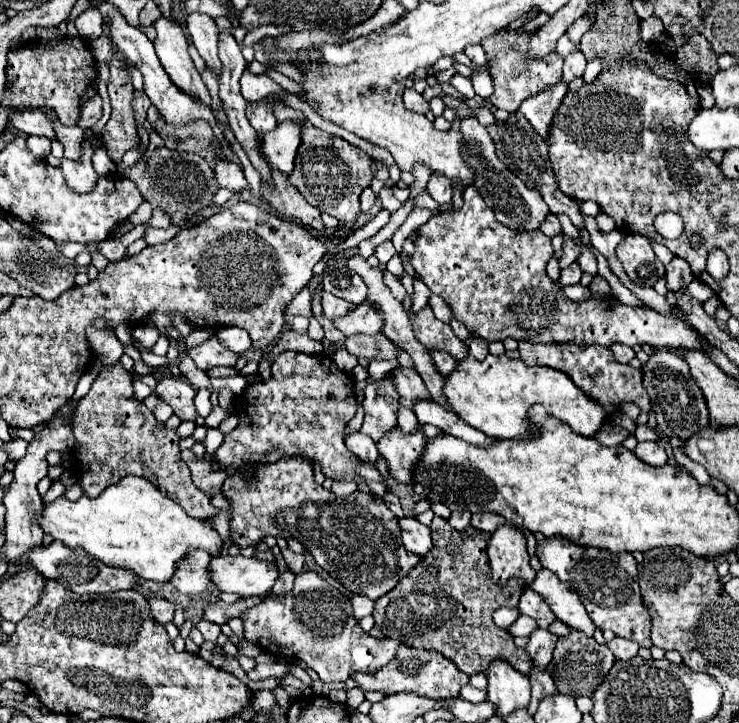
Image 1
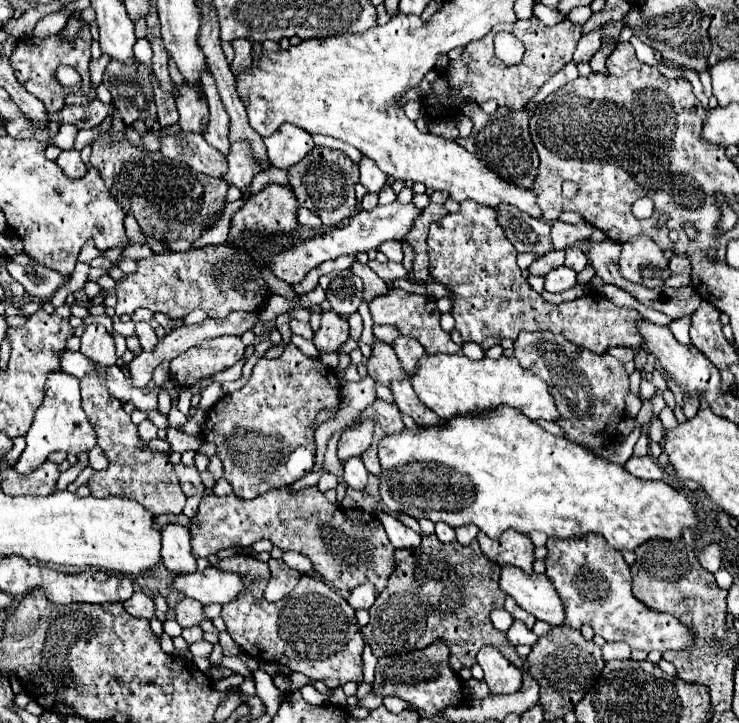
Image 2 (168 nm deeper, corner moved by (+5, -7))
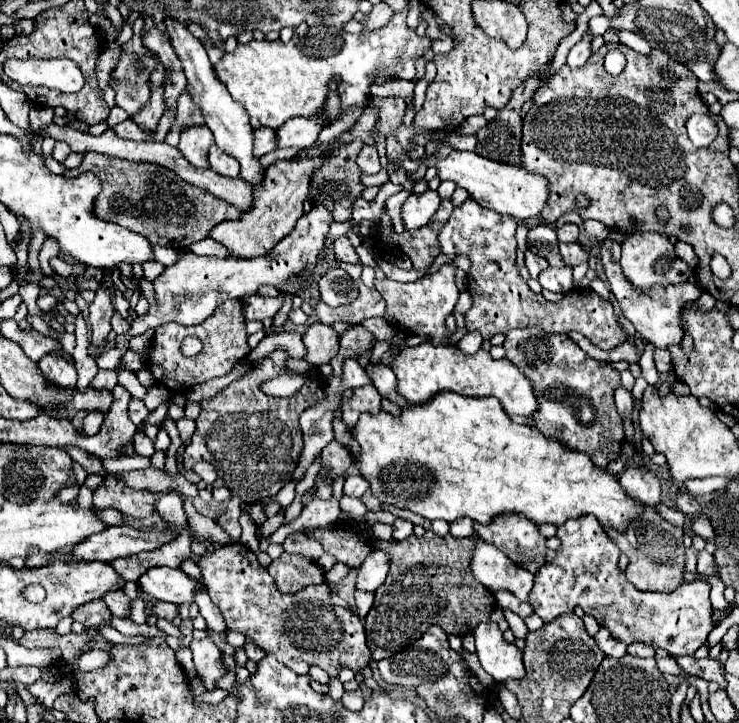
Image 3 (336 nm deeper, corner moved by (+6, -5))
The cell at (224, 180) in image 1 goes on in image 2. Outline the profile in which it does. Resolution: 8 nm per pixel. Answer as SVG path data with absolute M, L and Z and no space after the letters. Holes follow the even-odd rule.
M248 140L242 142L234 142L230 148L230 156L228 156L228 172L224 176L226 182L238 186L238 188L246 188L250 186L252 178L260 172L258 160L252 156L252 148Z

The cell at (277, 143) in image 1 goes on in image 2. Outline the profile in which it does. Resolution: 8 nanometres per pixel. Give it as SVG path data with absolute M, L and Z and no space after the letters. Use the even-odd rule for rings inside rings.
M290 122L282 124L278 128L278 132L264 138L264 144L268 148L268 160L276 168L294 166L314 148L312 136L306 130L290 124Z

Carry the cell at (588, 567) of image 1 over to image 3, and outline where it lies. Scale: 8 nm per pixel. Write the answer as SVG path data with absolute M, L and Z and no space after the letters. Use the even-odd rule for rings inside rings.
M581 516L575 520L565 522L557 528L557 538L561 540L561 548L557 550L557 556L551 564L541 566L541 570L535 574L535 586L529 594L529 604L533 606L535 614L543 618L543 622L553 622L561 614L573 612L577 606L583 608L585 614L593 616L601 628L607 628L613 638L625 644L641 642L649 644L653 648L663 648L671 656L689 656L699 646L705 644L709 632L713 626L713 606L709 602L709 590L711 586L701 580L683 582L675 592L671 594L645 594L637 590L623 570L619 568L619 554L621 550L615 546L615 542L607 536L607 532L599 526L597 518L593 516Z

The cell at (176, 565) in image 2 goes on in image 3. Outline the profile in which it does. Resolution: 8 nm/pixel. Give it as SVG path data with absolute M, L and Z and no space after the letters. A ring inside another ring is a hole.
M177 492L163 494L157 500L155 510L167 522L167 530L183 530L187 526L187 514L183 510L183 498Z

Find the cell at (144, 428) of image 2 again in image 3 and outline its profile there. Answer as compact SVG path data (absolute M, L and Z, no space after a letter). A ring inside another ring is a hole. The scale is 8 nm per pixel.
M137 430L137 432L135 432L133 444L135 444L137 454L141 454L141 456L153 456L153 452L155 452L153 442L147 438L147 434L145 434L143 430Z

